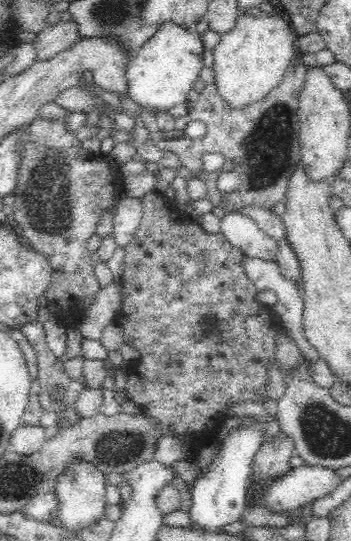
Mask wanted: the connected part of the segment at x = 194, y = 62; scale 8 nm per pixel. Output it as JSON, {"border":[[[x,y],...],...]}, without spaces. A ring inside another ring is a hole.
{"border":[[[172,22],[164,24],[126,67],[127,96],[142,108],[168,110],[193,97],[193,88],[203,67],[204,44],[196,30],[180,29]]]}

